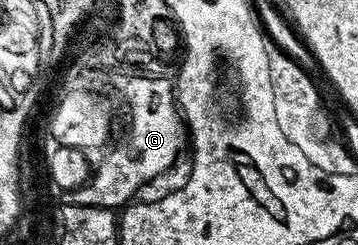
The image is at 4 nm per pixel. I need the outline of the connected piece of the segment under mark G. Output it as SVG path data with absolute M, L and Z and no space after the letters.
M128 106L129 117L131 117L131 128L129 136L123 144L117 145L111 149L101 160L96 164L88 182L80 188L76 188L70 193L69 200L72 205L76 206L93 206L103 207L105 209L120 209L128 205L137 195L139 188L151 180L159 178L160 189L166 193L173 193L186 183L189 179L189 174L192 170L192 165L185 162L179 164L175 170L167 171L175 162L179 150L187 144L187 128L184 124L184 119L180 116L178 106Z

